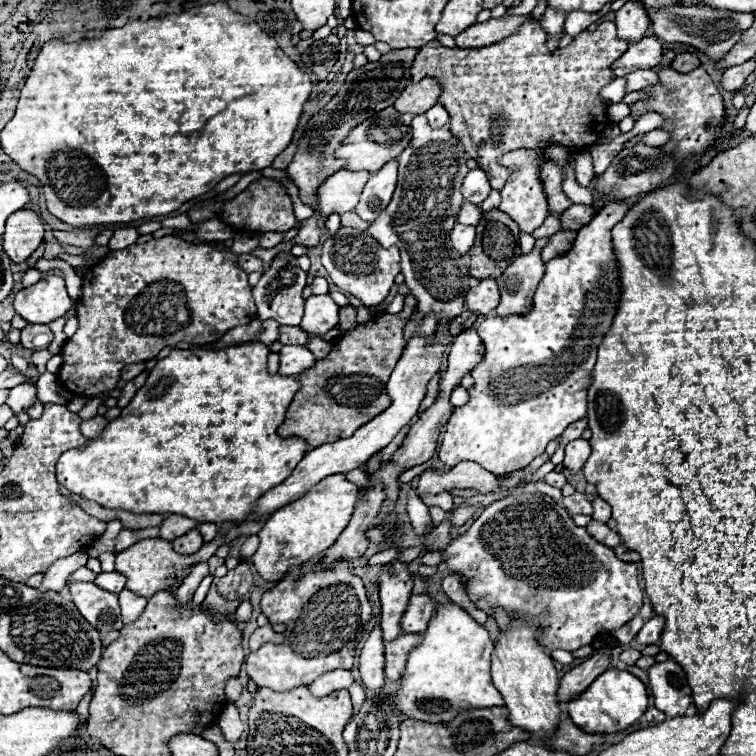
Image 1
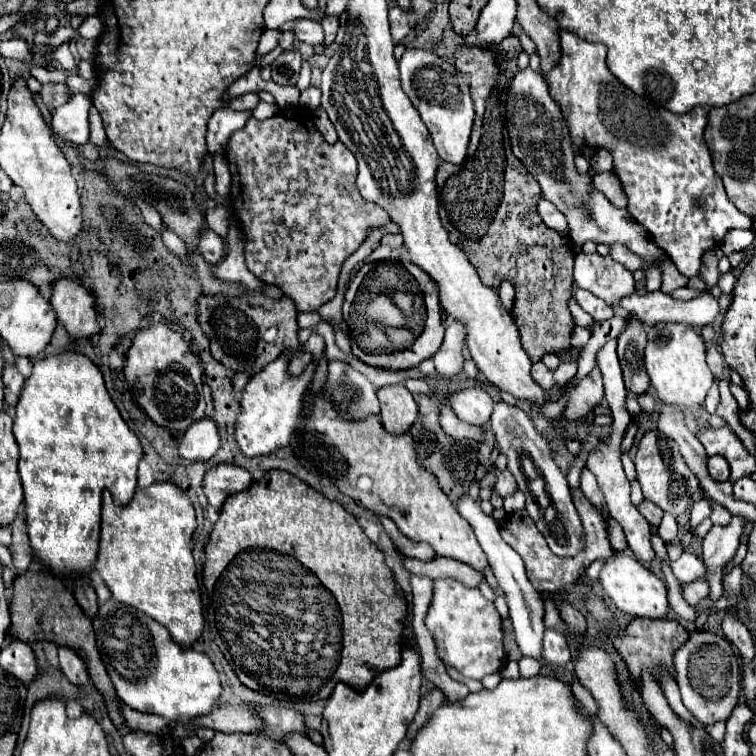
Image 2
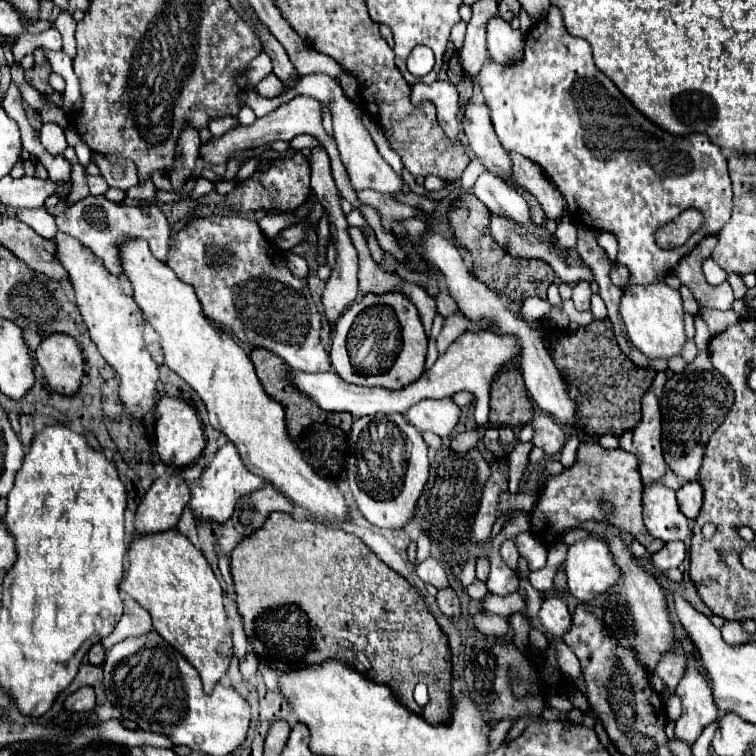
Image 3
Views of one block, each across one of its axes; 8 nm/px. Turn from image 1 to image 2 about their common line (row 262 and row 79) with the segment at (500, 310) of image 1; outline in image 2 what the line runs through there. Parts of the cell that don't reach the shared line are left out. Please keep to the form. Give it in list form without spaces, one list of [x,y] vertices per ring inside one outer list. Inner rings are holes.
[[[530,66],[526,70],[518,70],[508,86],[506,100],[506,124],[510,134],[512,152],[518,160],[524,162],[526,170],[538,180],[542,188],[542,196],[550,200],[558,210],[568,218],[572,240],[584,244],[588,240],[596,244],[612,244],[620,242],[636,256],[644,258],[648,264],[654,264],[662,258],[662,250],[654,246],[652,238],[648,238],[646,230],[632,222],[632,216],[626,208],[616,210],[594,186],[592,178],[580,176],[574,168],[574,150],[568,142],[568,126],[562,122],[560,108],[552,102],[548,84],[544,82],[540,72],[534,72]]]

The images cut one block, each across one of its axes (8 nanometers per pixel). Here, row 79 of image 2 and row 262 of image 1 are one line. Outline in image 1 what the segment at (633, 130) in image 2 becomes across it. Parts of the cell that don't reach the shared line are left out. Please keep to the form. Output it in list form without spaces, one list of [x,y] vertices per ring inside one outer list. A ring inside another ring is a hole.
[[[624,200],[600,208],[590,224],[578,230],[572,248],[546,262],[544,278],[534,294],[534,308],[526,316],[488,316],[478,326],[486,352],[470,372],[474,386],[468,388],[468,402],[454,408],[448,420],[438,452],[444,464],[470,460],[496,476],[504,476],[542,456],[550,440],[586,416],[588,376],[620,300],[610,230],[630,206],[632,202]]]

